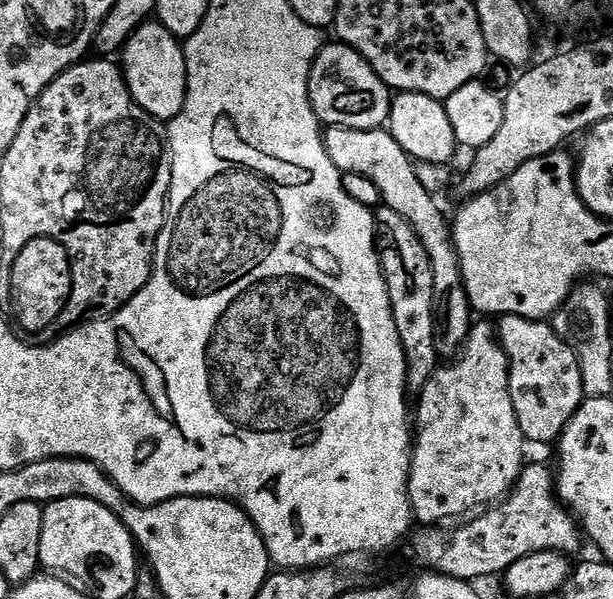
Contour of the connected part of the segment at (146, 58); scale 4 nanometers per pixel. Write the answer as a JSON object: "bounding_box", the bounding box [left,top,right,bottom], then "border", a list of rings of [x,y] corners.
{"bounding_box":[120,20,186,124],"border":[[[147,20],[127,40],[120,62],[126,75],[126,87],[130,89],[130,94],[136,100],[136,104],[144,108],[144,112],[157,118],[159,122],[169,124],[182,111],[186,99],[186,51],[183,43],[175,38],[172,32],[168,32],[168,28],[164,28],[161,22]]]}

